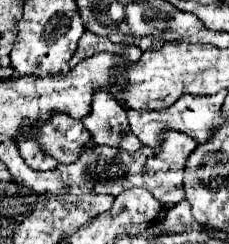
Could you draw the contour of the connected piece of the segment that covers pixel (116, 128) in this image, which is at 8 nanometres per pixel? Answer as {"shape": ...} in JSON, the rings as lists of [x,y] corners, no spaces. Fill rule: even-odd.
{"shape":[[[103,88],[93,92],[91,112],[83,118],[83,124],[93,136],[95,144],[113,146],[127,152],[133,152],[141,146],[139,138],[135,138],[129,130],[125,108],[115,100],[113,94],[105,92]]]}

